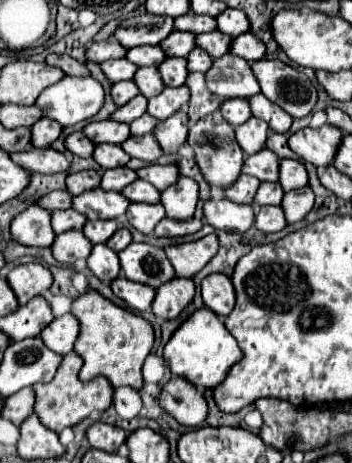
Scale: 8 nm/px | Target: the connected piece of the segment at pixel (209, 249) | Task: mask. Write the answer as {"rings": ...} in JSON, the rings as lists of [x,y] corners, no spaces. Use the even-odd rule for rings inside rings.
{"rings":[[[206,235],[198,241],[164,247],[170,263],[176,269],[176,277],[194,277],[218,251],[218,237]]]}

